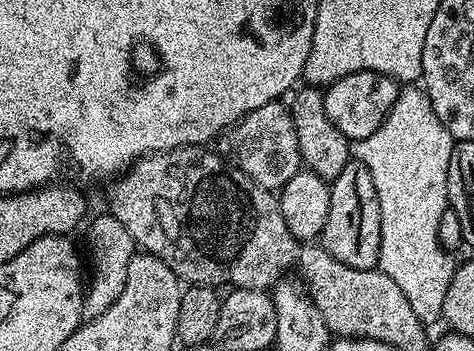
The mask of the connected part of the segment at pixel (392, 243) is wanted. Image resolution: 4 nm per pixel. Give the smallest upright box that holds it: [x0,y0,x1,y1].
[353,86,456,326]

